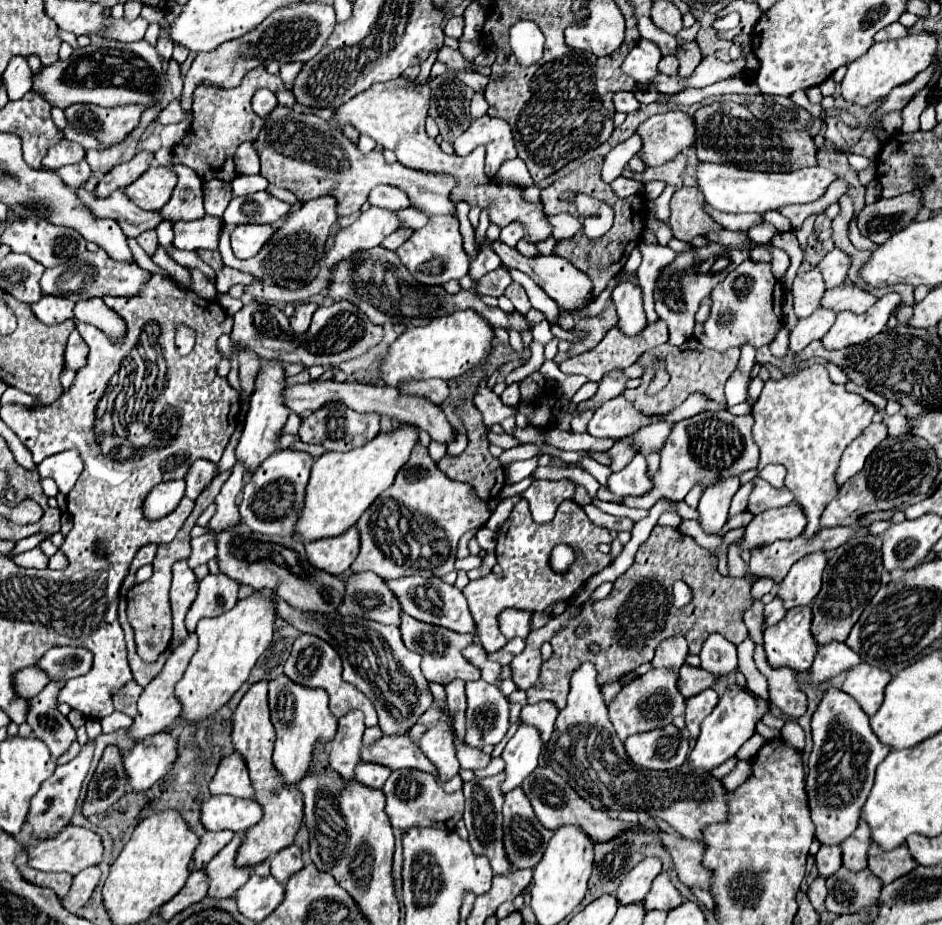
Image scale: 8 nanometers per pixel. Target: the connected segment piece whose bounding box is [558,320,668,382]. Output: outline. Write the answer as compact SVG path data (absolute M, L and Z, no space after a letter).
M662 320L656 322L656 324L648 324L648 326L644 328L644 332L642 332L640 336L636 336L636 338L624 338L622 332L618 332L618 326L616 326L616 328L612 328L612 330L604 336L604 340L602 340L594 350L590 350L590 352L586 352L586 354L572 356L572 358L560 362L558 366L560 366L560 370L562 370L564 374L590 376L590 378L593 378L593 382L599 382L602 376L608 374L610 370L628 368L628 366L634 364L646 350L652 350L652 348L656 348L656 346L660 346L660 344L664 344L664 342L668 342L668 326L666 326L666 322L662 322Z

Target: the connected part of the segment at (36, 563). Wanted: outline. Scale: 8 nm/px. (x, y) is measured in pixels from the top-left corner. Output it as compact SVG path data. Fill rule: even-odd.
M32 548L24 554L14 556L14 564L22 566L22 568L46 568L48 558L44 556L44 552L40 548Z

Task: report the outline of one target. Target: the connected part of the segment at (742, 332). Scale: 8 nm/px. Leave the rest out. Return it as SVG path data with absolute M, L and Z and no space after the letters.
M744 260L738 268L734 268L734 272L712 288L710 316L704 322L702 332L698 336L694 334L694 338L702 346L718 352L726 352L734 346L740 348L742 344L752 344L754 348L766 346L774 338L774 332L782 326L782 296L784 290L772 276L770 264Z

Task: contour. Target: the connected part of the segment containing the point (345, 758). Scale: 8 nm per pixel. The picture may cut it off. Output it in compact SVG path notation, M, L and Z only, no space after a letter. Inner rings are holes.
M348 712L338 720L338 734L328 746L328 764L340 774L344 782L350 782L358 764L358 752L362 748L364 720L360 712Z

